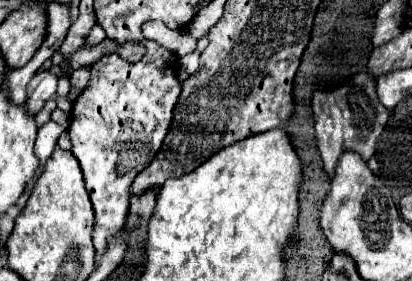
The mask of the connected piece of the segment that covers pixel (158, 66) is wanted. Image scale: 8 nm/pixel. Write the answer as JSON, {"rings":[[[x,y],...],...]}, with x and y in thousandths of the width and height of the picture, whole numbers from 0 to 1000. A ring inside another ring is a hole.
{"rings":[[[352,142],[352,164],[357,192],[333,228],[294,214],[279,185],[235,214],[221,235],[211,313],[177,370],[167,484],[231,754],[226,868],[235,897],[250,897],[260,847],[299,811],[313,754],[318,641],[328,641],[386,541],[439,335],[439,299],[425,278],[434,228],[425,192],[371,142]]]}

